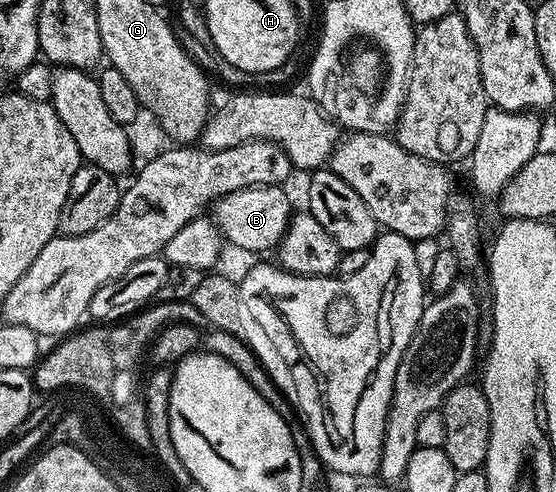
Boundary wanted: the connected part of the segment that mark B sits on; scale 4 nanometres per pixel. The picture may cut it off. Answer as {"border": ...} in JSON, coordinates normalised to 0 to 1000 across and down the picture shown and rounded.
{"border":[[[457,378],[396,402],[383,419],[383,449],[396,478],[430,508],[493,510],[527,441],[523,402],[513,388],[509,378]]]}

